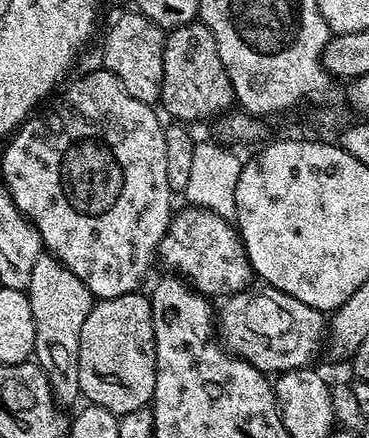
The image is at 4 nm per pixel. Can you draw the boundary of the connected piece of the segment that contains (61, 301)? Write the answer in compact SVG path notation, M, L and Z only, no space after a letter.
M41 254L34 262L30 282L26 289L30 310L34 314L34 360L46 374L52 392L61 405L69 406L81 399L78 382L78 342L82 338L82 325L94 303L92 291L51 254Z

